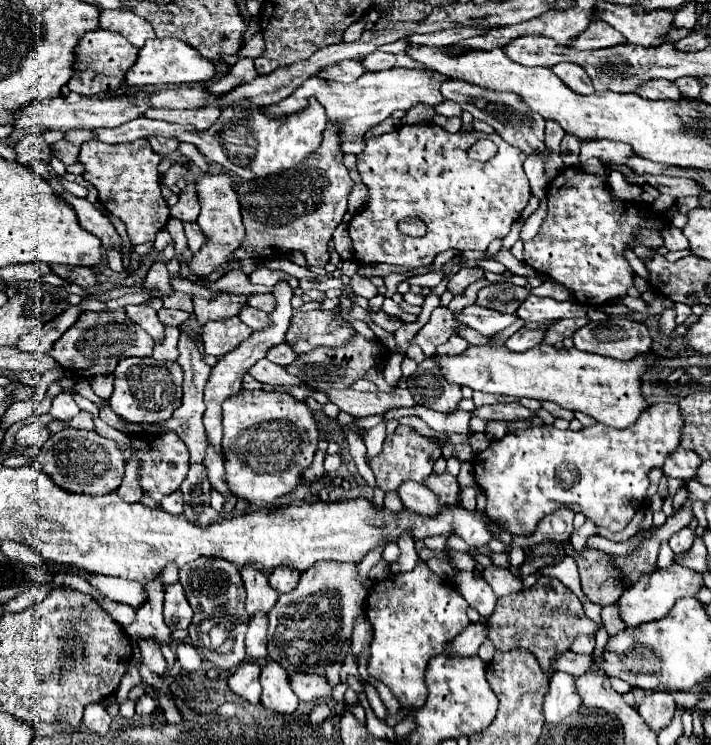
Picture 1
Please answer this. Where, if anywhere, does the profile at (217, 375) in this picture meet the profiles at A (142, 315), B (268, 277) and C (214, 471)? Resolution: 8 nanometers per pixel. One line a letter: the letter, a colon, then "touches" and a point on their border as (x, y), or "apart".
A: apart
B: touches (287, 281)
C: touches (214, 451)

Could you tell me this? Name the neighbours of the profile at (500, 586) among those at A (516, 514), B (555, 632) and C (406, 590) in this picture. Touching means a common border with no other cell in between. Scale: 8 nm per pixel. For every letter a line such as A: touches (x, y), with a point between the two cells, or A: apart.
A: apart
B: touches (510, 593)
C: apart

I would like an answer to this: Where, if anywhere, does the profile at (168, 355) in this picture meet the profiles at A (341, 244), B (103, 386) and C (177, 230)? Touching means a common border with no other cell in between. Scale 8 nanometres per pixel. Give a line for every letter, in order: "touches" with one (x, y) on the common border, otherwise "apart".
A: apart
B: apart
C: apart

